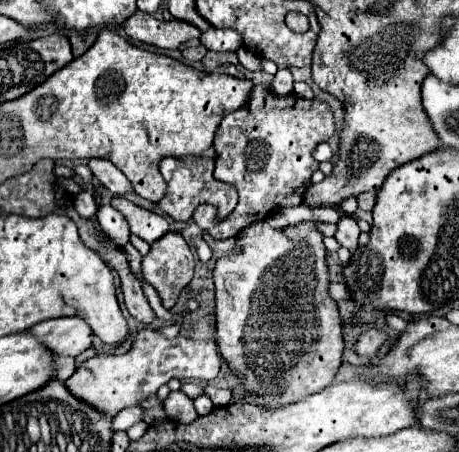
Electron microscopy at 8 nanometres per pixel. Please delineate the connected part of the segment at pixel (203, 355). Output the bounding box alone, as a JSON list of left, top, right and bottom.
[64,306,222,416]

